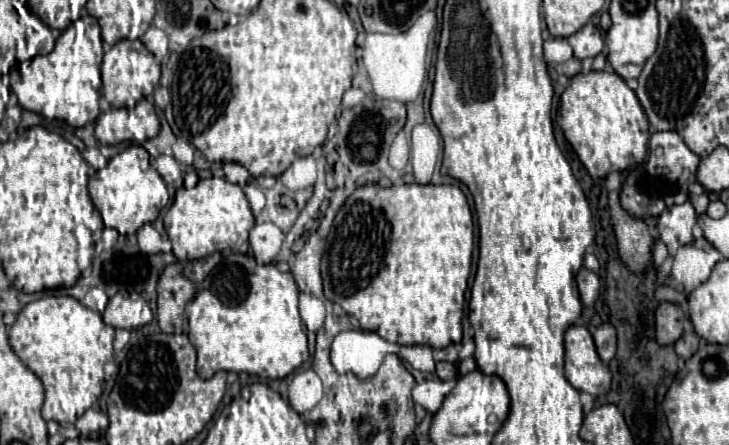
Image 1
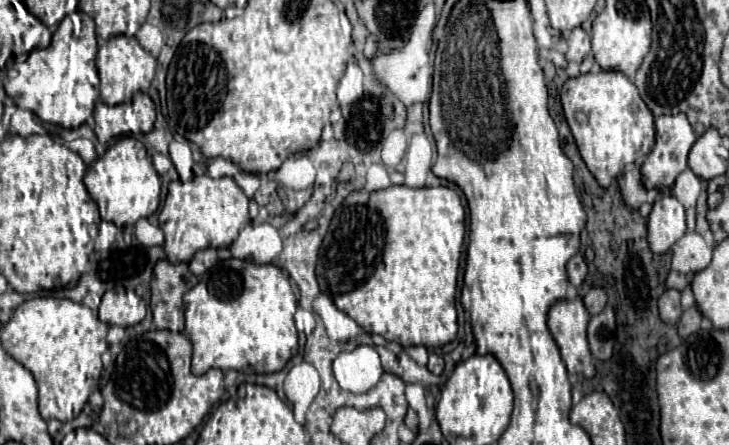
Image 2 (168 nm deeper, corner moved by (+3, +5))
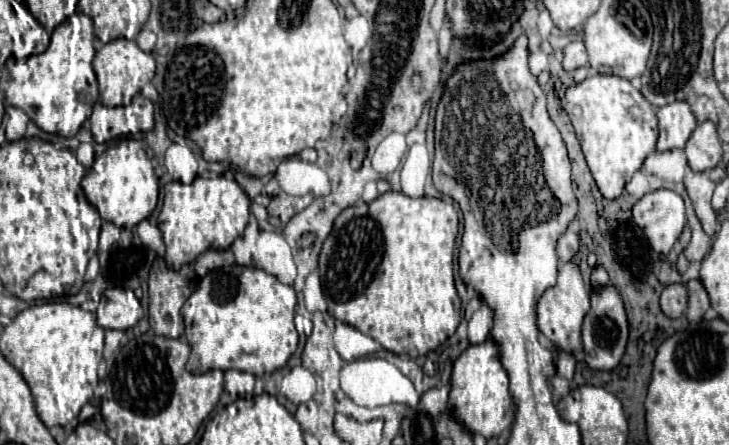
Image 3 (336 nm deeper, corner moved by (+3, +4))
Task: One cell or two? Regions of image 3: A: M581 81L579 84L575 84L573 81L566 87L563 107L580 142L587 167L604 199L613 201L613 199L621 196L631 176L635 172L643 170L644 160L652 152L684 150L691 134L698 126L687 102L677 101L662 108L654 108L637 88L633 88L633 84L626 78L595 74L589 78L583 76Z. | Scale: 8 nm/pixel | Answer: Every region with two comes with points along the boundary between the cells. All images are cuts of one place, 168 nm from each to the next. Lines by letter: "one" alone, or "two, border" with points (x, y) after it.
A: two, border (656, 108), (657, 130), (656, 151)

